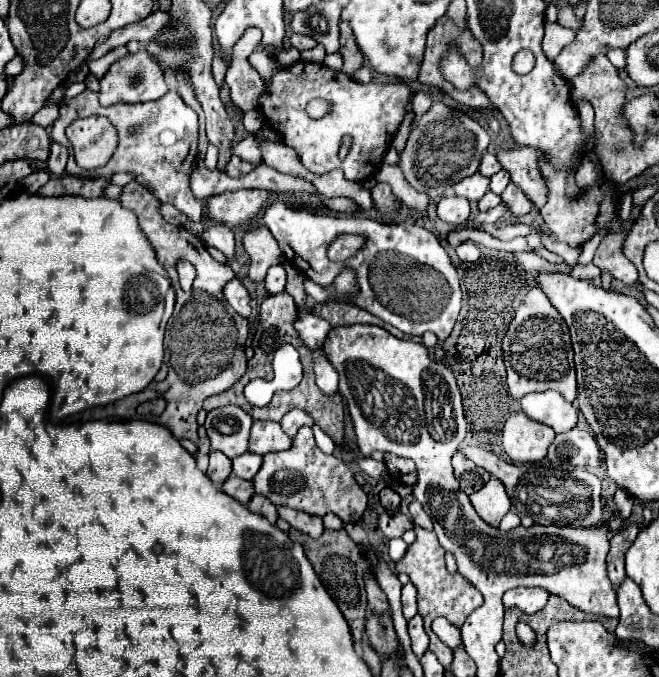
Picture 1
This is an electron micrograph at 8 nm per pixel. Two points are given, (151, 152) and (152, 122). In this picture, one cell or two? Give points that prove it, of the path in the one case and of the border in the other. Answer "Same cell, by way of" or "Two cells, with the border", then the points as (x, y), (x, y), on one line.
Same cell, by way of (145, 137)

